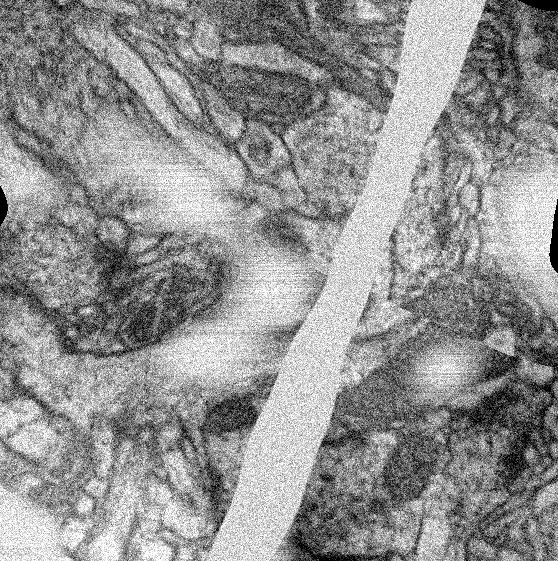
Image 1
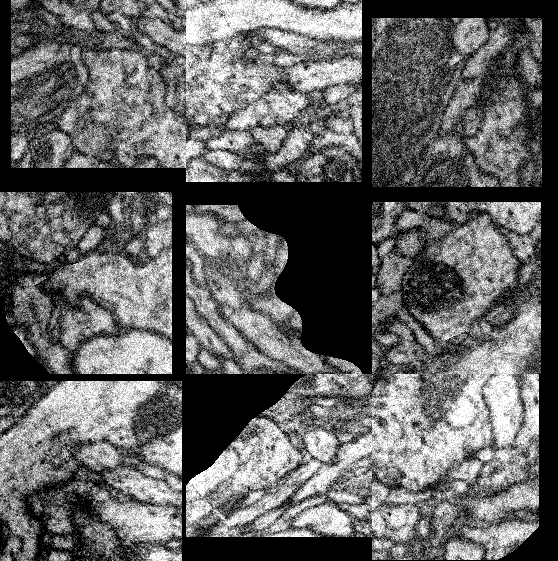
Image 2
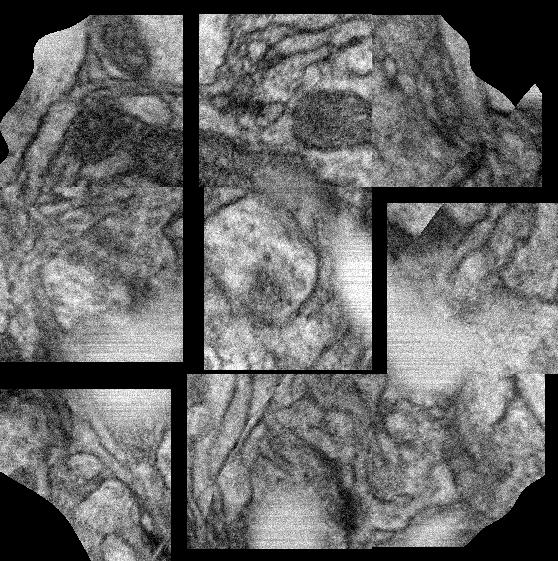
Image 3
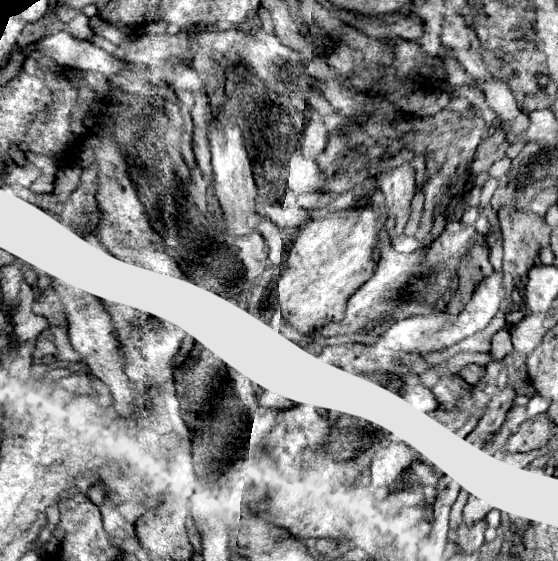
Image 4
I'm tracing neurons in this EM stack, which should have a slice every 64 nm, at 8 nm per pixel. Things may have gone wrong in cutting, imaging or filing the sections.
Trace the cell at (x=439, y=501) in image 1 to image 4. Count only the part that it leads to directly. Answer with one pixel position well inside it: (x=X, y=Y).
(x=325, y=455)

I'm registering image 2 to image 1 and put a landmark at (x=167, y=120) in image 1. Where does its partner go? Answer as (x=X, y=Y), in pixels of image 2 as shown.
(x=303, y=23)

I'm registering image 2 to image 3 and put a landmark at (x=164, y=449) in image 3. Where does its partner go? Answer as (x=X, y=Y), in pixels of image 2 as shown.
(x=327, y=513)

